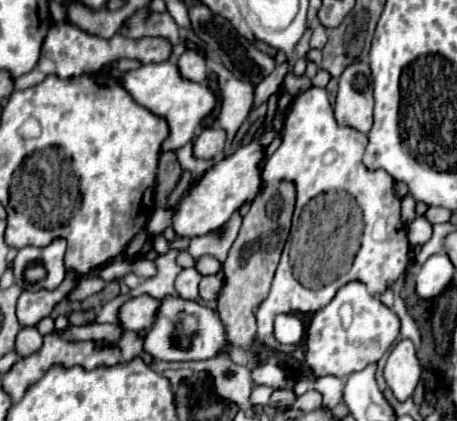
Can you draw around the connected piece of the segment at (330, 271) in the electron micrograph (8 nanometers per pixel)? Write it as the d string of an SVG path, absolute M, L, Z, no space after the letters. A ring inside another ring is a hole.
M310 87L298 93L292 105L284 111L284 125L280 133L282 143L264 165L262 179L264 185L275 184L282 179L294 181L298 199L290 237L282 251L282 259L276 269L270 295L260 303L256 311L258 319L256 339L266 347L276 347L272 325L278 313L316 313L318 309L324 309L332 301L334 293L342 285L356 279L362 281L370 289L370 293L374 295L384 293L386 287L394 285L396 279L404 275L410 249L406 239L406 227L400 219L400 197L394 191L394 179L384 169L376 171L366 169L366 165L362 163L362 153L366 149L368 137L352 127L338 125L326 89Z

